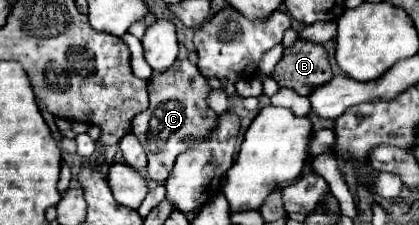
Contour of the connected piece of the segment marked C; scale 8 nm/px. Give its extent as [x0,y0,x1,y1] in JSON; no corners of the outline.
[133,59,217,183]

